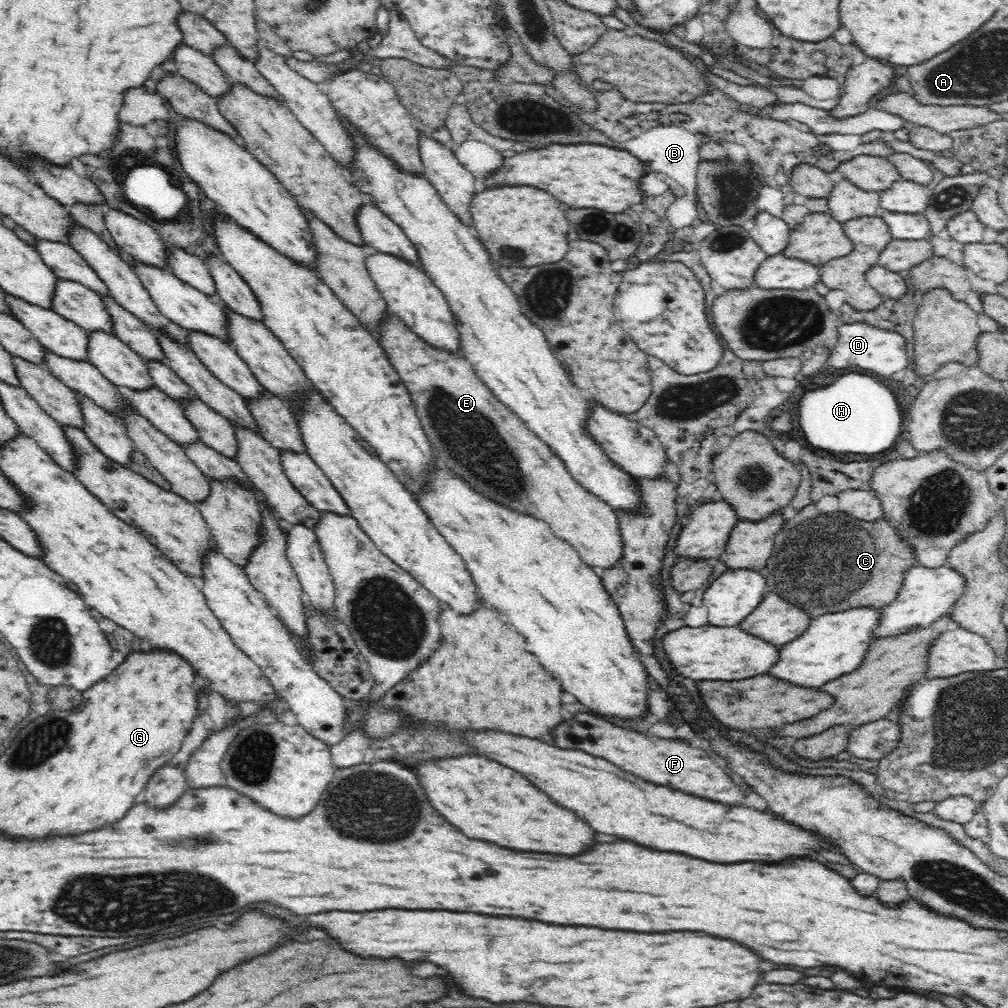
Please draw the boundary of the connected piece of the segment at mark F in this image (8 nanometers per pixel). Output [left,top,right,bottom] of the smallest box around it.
[554,714,746,804]

